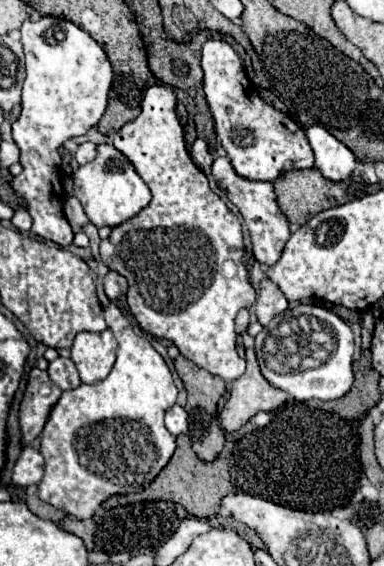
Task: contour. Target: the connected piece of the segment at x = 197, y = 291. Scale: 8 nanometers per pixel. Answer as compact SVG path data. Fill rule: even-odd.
M153 84L145 90L141 102L141 114L127 122L113 138L113 146L127 156L137 174L151 190L151 202L127 222L115 226L99 246L101 262L109 266L109 270L119 272L127 278L127 304L139 326L157 336L167 338L179 352L189 358L199 368L231 382L239 378L245 370L245 360L239 358L235 350L235 314L241 308L251 308L255 304L255 288L249 282L247 268L243 266L243 232L239 218L227 208L227 204L209 188L207 176L193 164L185 140L183 128L175 114L175 92L171 86ZM233 260L237 266L235 276L223 276L223 264Z

